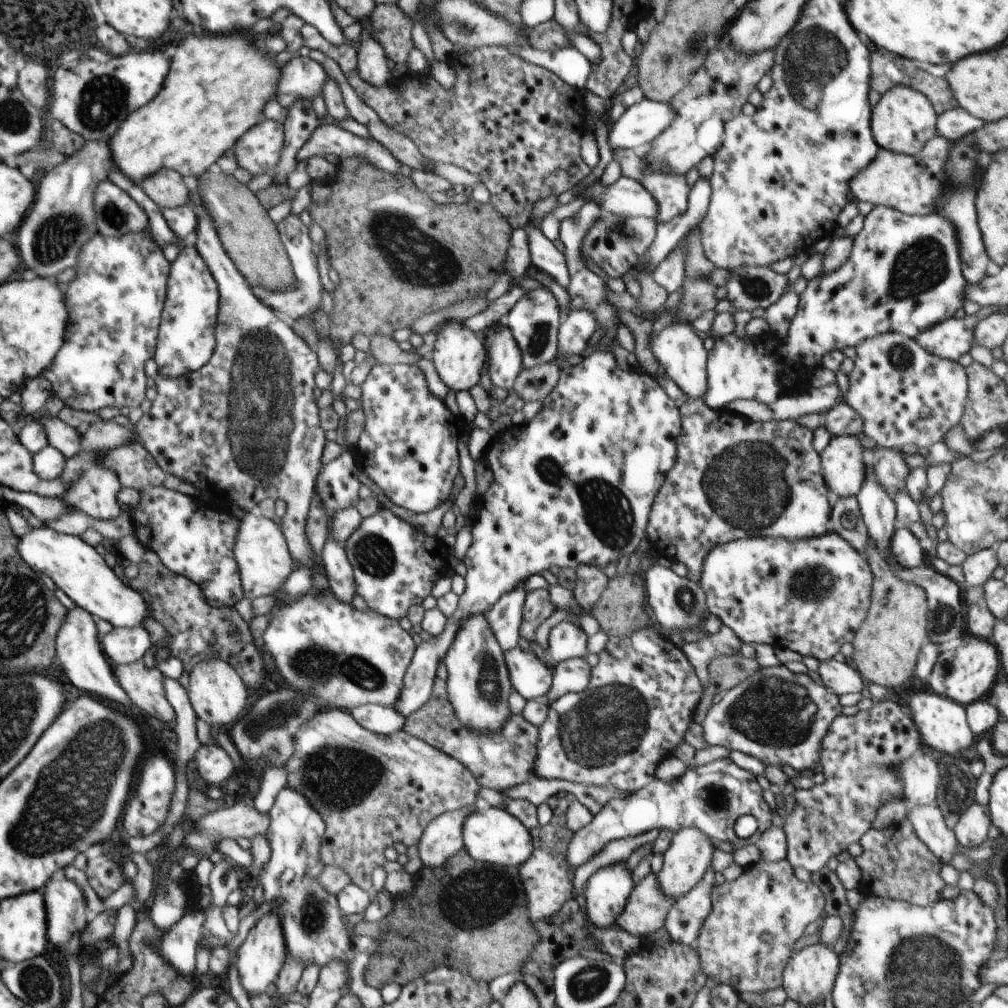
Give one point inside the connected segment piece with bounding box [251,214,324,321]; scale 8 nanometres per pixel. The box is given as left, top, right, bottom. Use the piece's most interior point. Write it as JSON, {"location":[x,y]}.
{"location":[305,300]}

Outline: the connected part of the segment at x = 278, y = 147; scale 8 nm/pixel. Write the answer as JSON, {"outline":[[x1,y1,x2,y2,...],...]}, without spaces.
{"outline":[[265,119,256,124,232,148,238,166,256,176,272,175,284,148,285,134,283,124]]}

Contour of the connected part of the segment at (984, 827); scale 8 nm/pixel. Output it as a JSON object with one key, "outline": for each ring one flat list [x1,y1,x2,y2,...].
{"outline":[[972,802,953,828,958,842,970,847,982,845,987,840,988,828,992,824,989,814,988,806]]}

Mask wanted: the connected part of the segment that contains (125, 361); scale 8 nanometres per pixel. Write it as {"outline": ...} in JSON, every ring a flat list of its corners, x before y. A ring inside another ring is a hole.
{"outline":[[150,231,148,232,132,232,128,236,121,236,120,238,108,238,100,233,92,236,92,240,88,240,88,244,84,244,83,252,79,256,78,262,75,264,76,278,72,282,66,284,64,287,67,294,67,304,71,310,71,322,66,336,66,342,60,348,59,354,52,364,43,371,43,376,52,384,52,393,56,394,60,400,74,410,82,410,84,412,98,412,100,408,106,406,116,406,116,408,138,408,144,402,144,392,146,392,146,374,144,374,144,364,153,358,154,350,156,350,156,336,159,336,159,324,162,314,162,306,164,306,164,298,166,298,166,280,168,280,168,262,162,254,159,246,154,248,154,240,150,238]]}

